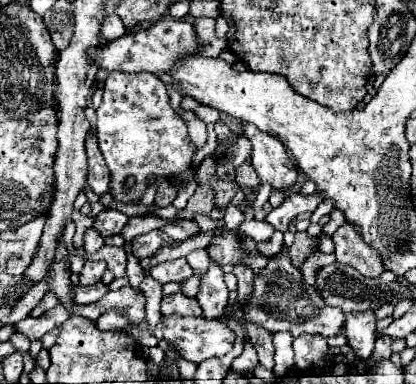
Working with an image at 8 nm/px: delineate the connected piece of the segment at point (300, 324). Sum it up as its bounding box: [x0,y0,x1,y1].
[227,255,345,339]

